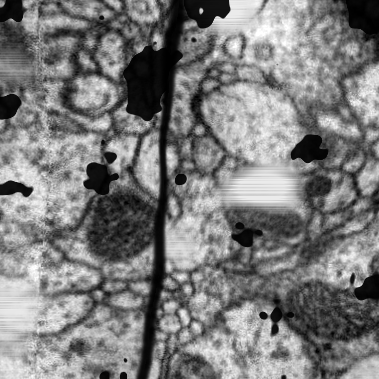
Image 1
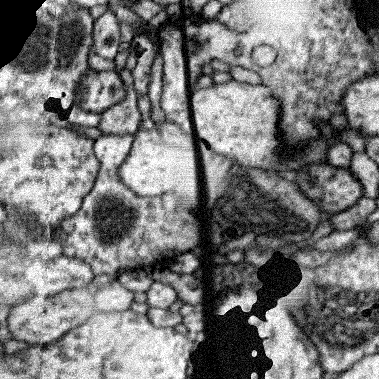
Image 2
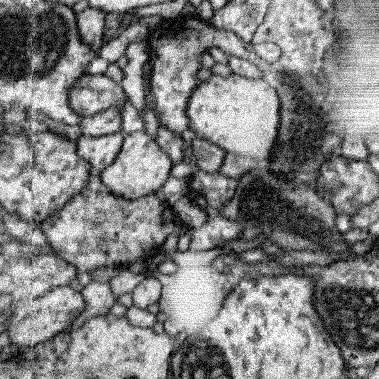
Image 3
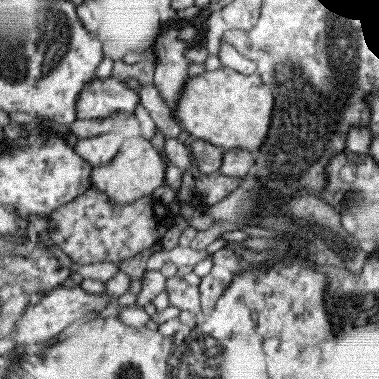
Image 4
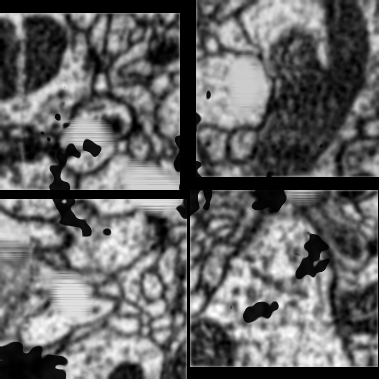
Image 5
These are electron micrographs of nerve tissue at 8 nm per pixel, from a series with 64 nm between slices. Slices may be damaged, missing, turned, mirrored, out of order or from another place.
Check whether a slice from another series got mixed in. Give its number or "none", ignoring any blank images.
none

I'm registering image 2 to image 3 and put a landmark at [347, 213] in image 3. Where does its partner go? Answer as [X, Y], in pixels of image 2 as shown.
[337, 214]

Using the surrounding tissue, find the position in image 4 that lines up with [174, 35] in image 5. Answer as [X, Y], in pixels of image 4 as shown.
[184, 23]

